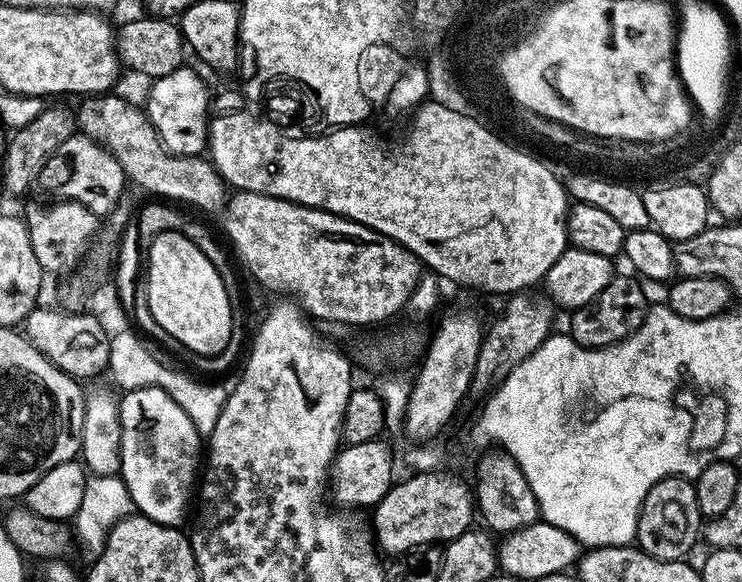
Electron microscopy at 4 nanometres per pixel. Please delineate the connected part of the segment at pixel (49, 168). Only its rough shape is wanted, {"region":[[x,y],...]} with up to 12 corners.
{"region":[[75,134],[49,156],[38,184],[104,218],[121,203],[123,166]]}

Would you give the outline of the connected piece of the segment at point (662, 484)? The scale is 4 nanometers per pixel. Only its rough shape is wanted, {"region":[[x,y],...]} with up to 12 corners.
{"region":[[695,483],[650,486],[635,543],[647,556],[684,560],[701,528]]}

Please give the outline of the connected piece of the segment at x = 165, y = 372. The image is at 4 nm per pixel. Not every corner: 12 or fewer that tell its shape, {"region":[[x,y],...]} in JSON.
{"region":[[132,332],[110,339],[120,390],[160,388],[212,435],[225,389],[163,364]]}

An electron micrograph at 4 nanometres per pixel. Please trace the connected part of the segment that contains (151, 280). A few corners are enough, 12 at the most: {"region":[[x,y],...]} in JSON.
{"region":[[151,237],[146,295],[160,332],[197,357],[232,340],[234,305],[190,238]]}

